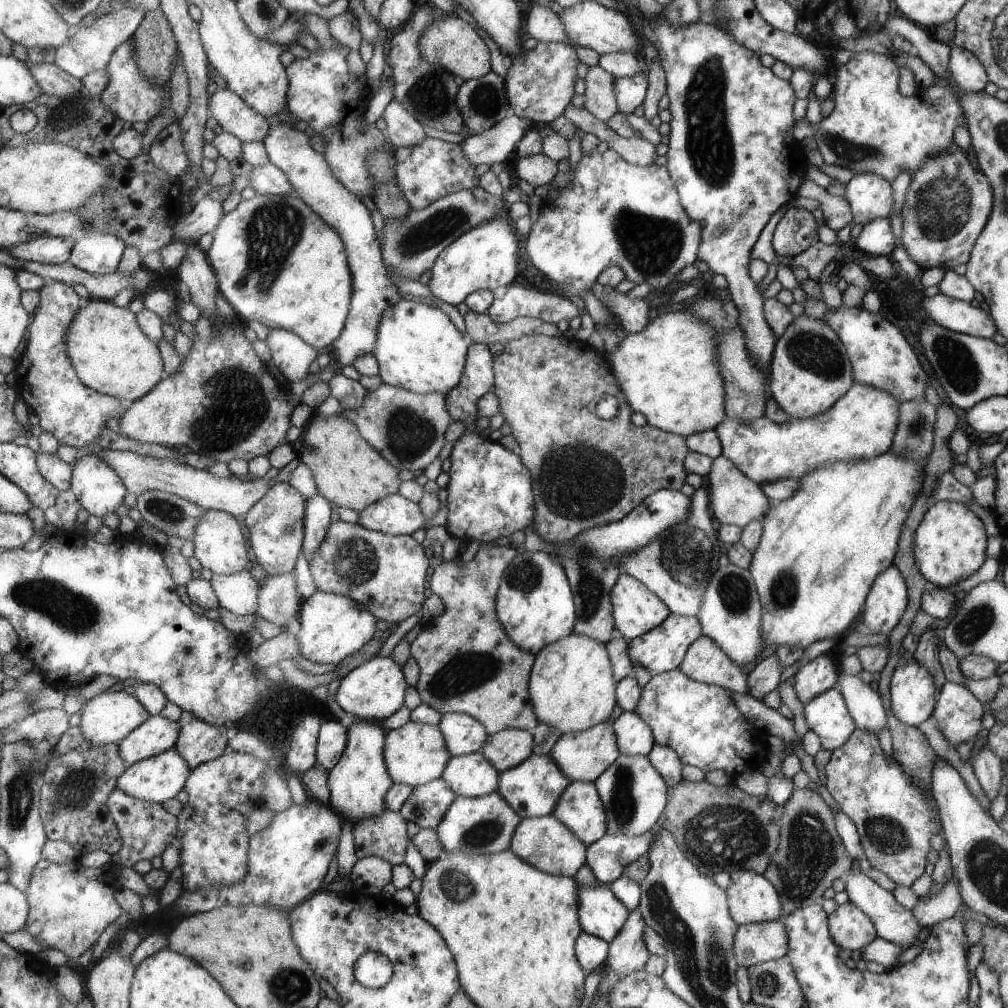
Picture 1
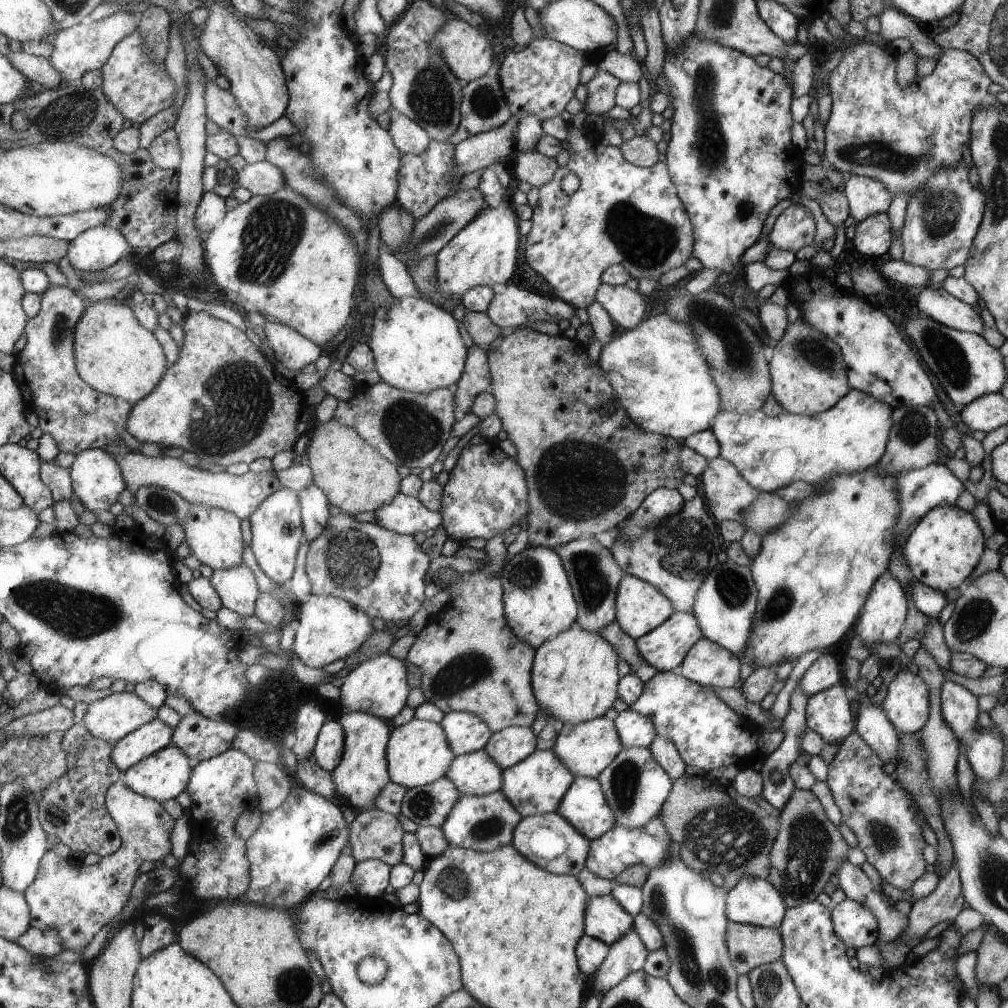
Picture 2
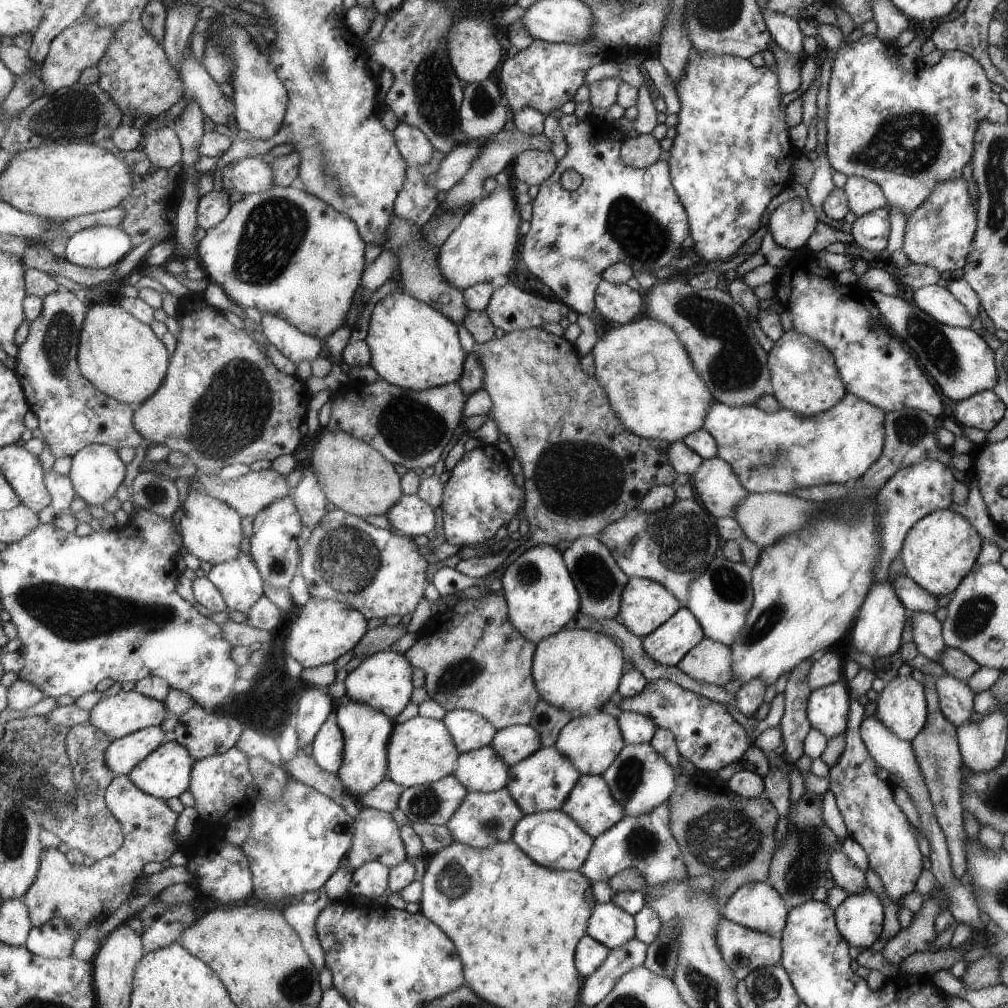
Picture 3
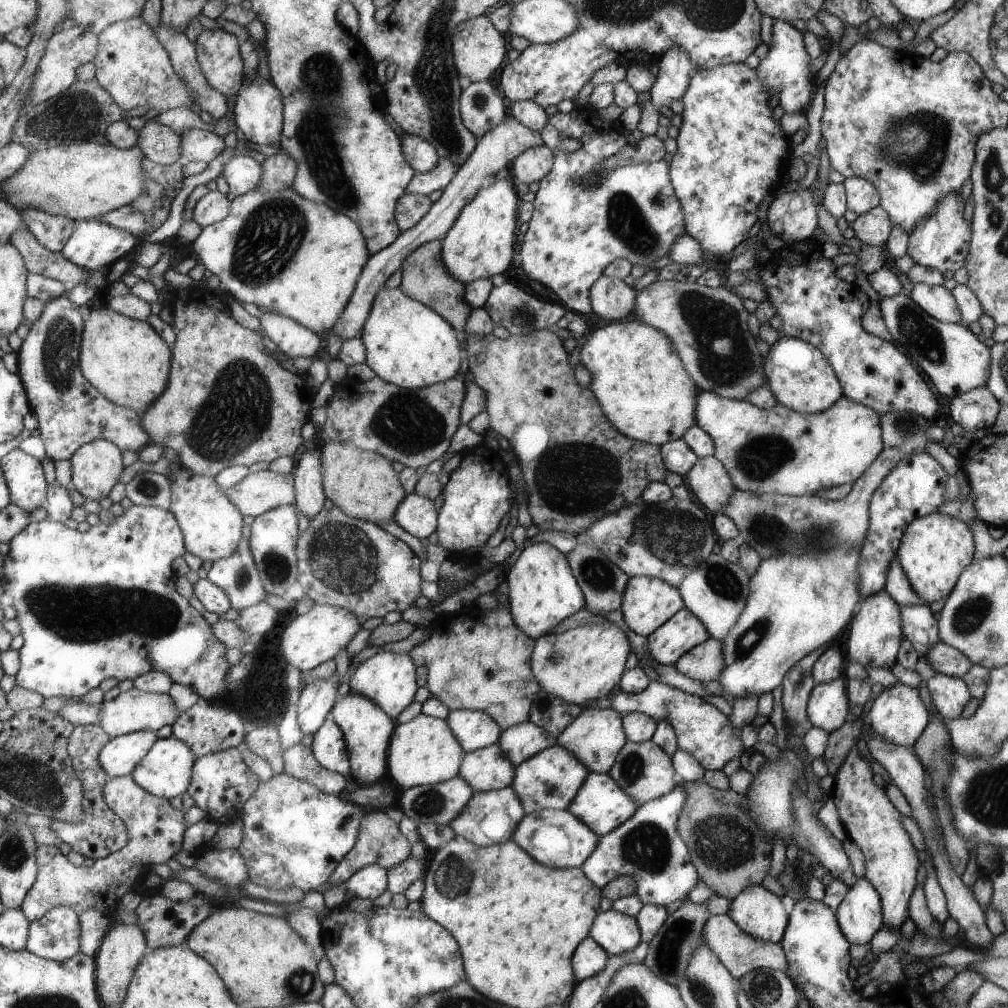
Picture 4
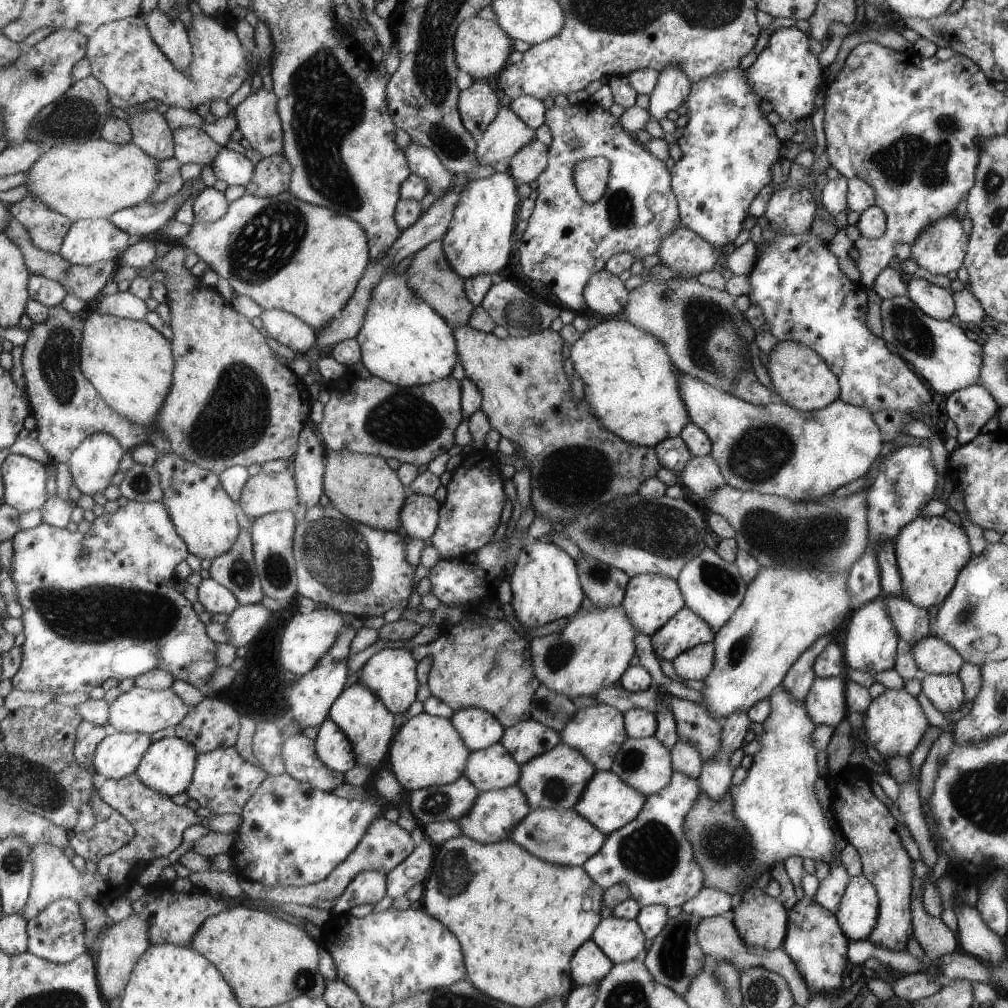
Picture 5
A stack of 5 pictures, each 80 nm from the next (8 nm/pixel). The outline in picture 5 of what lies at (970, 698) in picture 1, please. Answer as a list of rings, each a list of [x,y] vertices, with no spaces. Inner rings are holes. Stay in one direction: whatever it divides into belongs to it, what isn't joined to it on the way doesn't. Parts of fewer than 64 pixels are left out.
[[[929,673],[921,679],[921,690],[931,704],[942,714],[959,710],[963,706],[961,680],[955,675]]]

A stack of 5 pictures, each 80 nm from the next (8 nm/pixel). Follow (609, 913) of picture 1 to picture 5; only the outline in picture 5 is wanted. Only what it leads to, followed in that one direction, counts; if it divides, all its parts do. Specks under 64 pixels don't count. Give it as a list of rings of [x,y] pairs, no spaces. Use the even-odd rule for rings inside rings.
[[[610,915],[600,920],[590,940],[609,957],[613,963],[622,963],[641,957],[648,940],[635,919],[624,919]]]

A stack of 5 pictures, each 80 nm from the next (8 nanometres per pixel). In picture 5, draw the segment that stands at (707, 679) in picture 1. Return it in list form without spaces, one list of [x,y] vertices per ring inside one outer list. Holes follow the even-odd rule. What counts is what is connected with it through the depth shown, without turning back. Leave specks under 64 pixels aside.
[[[714,642],[696,644],[672,660],[672,666],[681,680],[703,680],[709,676],[714,664]]]

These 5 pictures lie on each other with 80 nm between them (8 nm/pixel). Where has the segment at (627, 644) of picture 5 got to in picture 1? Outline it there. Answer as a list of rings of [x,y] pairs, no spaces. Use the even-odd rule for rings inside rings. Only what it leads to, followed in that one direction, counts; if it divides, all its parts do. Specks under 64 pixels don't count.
[[[571,632],[555,643],[549,643],[534,656],[535,662],[528,676],[528,697],[539,722],[556,728],[561,734],[578,733],[603,722],[611,710],[615,710],[615,682],[611,678],[611,662],[603,643]]]

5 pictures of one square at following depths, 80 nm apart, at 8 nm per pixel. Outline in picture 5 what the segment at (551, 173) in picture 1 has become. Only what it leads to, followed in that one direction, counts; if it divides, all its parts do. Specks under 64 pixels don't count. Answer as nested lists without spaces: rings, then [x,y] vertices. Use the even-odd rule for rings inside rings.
[[[536,138],[525,144],[507,161],[507,174],[519,185],[535,180],[548,165],[548,147]]]

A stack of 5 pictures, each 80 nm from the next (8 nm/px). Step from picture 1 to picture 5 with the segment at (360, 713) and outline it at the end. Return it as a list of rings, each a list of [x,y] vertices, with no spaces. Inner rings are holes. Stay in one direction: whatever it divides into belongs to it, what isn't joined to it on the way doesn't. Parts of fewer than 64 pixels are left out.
[[[405,648],[381,649],[363,665],[359,681],[373,689],[385,706],[397,716],[405,713],[407,708],[418,700],[418,690],[421,685],[418,677],[419,663],[412,651]]]

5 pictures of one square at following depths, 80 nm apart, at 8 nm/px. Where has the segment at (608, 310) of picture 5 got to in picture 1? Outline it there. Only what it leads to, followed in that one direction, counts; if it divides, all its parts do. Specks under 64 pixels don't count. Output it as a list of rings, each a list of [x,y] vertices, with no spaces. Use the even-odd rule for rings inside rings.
[[[596,281],[590,286],[589,291],[609,308],[609,312],[617,318],[619,326],[622,326],[626,333],[641,332],[649,324],[648,304],[642,297],[629,298],[626,293],[617,293],[615,288],[605,287]]]

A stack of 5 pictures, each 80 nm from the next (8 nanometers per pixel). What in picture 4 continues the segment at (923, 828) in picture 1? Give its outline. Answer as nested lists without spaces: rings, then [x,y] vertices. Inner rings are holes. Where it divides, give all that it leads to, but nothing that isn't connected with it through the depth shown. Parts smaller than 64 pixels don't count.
[[[853,743],[849,748],[840,771],[832,777],[834,786],[830,795],[845,830],[846,839],[853,842],[865,858],[864,878],[880,897],[881,928],[887,926],[900,932],[902,923],[909,918],[909,896],[912,896],[912,890],[916,888],[915,872],[919,860],[907,832],[901,826],[899,812],[887,800],[883,787],[873,784],[871,768],[859,756],[855,745]]]

